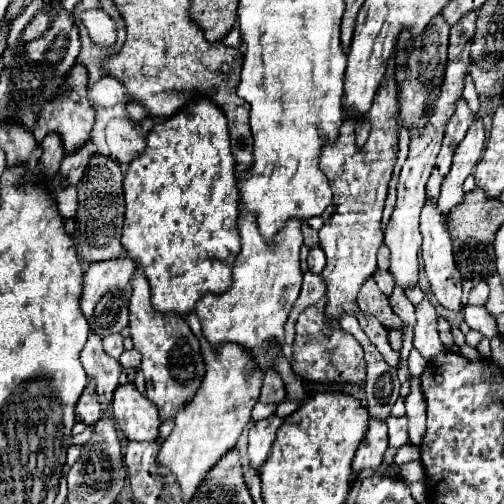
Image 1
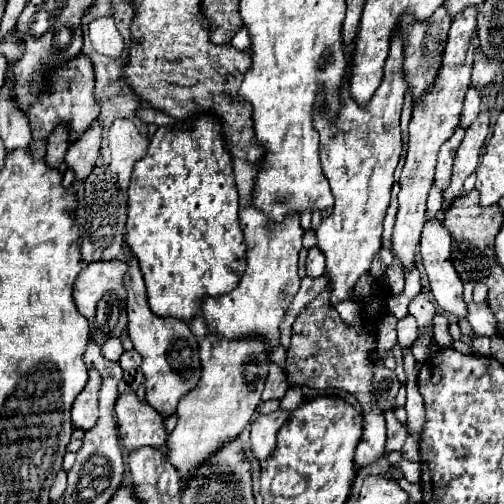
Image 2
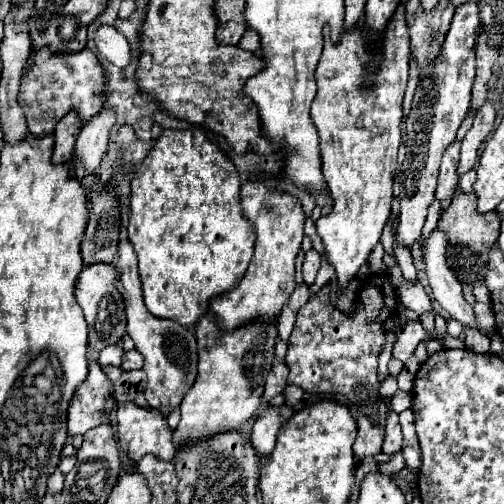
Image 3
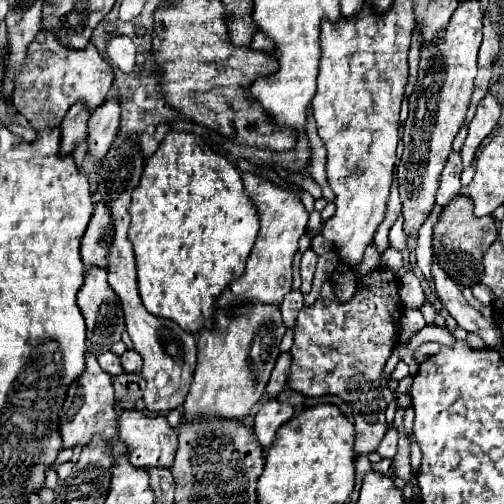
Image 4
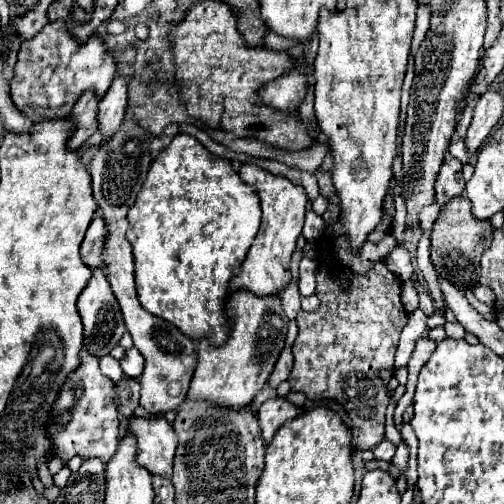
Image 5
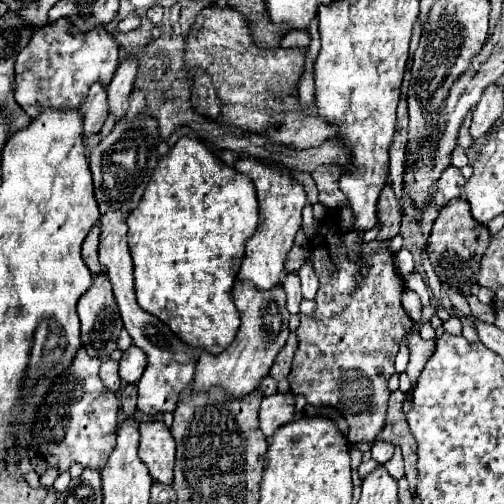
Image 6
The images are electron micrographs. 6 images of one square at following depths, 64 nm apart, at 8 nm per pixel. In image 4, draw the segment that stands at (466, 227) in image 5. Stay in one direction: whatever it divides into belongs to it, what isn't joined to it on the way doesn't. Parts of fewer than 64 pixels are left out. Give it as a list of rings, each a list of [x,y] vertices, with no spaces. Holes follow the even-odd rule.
[[[460,194],[448,206],[442,208],[438,224],[434,226],[434,252],[438,254],[438,262],[460,286],[474,286],[480,282],[480,276],[484,272],[482,256],[488,246],[498,238],[496,220],[492,216],[478,218],[474,216],[472,208],[472,198]]]

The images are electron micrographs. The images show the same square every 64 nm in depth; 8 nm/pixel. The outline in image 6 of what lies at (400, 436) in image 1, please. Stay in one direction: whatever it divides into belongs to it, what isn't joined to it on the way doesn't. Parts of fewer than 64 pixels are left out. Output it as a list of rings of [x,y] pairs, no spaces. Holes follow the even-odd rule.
[[[376,442],[372,444],[372,458],[380,464],[386,464],[394,454],[394,446],[390,442]]]

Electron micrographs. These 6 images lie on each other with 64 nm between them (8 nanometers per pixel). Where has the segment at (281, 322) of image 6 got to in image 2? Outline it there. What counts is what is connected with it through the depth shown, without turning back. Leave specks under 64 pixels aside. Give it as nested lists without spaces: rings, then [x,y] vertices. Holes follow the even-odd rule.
[[[202,316],[190,320],[190,330],[200,344],[202,378],[198,386],[184,396],[178,404],[178,424],[166,440],[166,460],[174,464],[180,474],[182,486],[192,480],[196,468],[210,460],[222,444],[230,444],[238,438],[244,426],[250,422],[256,406],[260,404],[260,394],[264,390],[264,380],[268,374],[268,354],[264,342],[258,338],[246,340],[224,340],[222,336],[210,334]]]

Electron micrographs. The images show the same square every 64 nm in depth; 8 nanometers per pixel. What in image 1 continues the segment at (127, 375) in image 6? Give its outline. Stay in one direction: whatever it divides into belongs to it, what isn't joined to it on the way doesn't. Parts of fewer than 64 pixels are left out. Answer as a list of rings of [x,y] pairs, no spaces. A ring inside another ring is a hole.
[[[126,350],[118,360],[124,368],[138,368],[140,366],[140,352],[138,350]]]

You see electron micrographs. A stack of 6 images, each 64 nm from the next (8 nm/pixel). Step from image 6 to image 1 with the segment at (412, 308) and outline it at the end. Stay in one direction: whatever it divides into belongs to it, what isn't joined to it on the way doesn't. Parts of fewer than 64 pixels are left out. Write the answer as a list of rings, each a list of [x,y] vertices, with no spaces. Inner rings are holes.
[[[422,300],[416,306],[416,328],[414,328],[414,348],[426,358],[432,360],[436,354],[444,352],[444,344],[438,336],[438,316],[434,306],[428,300]]]

